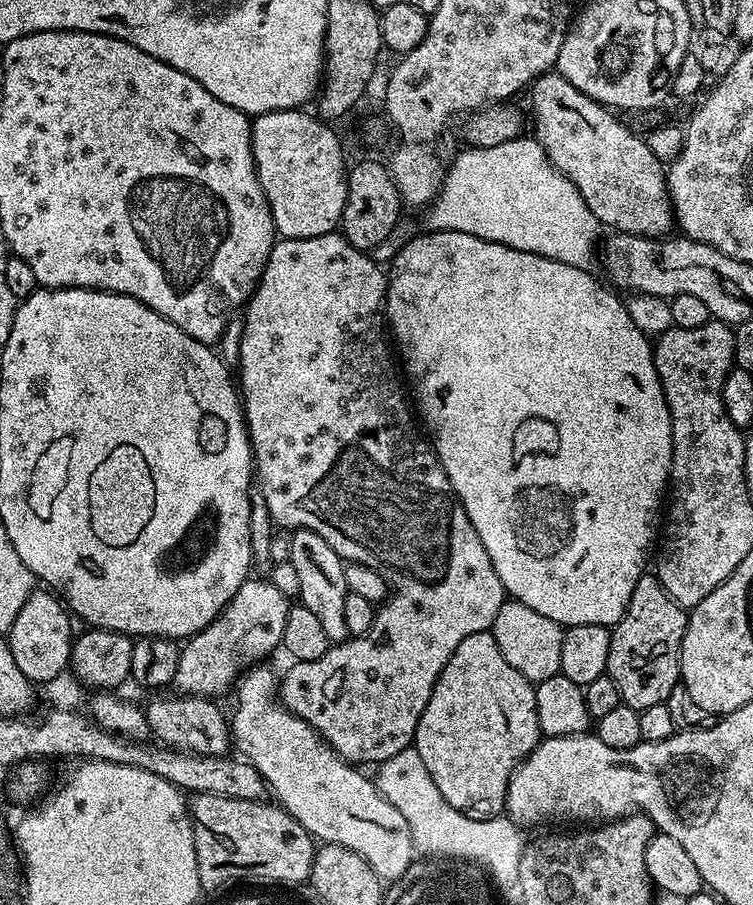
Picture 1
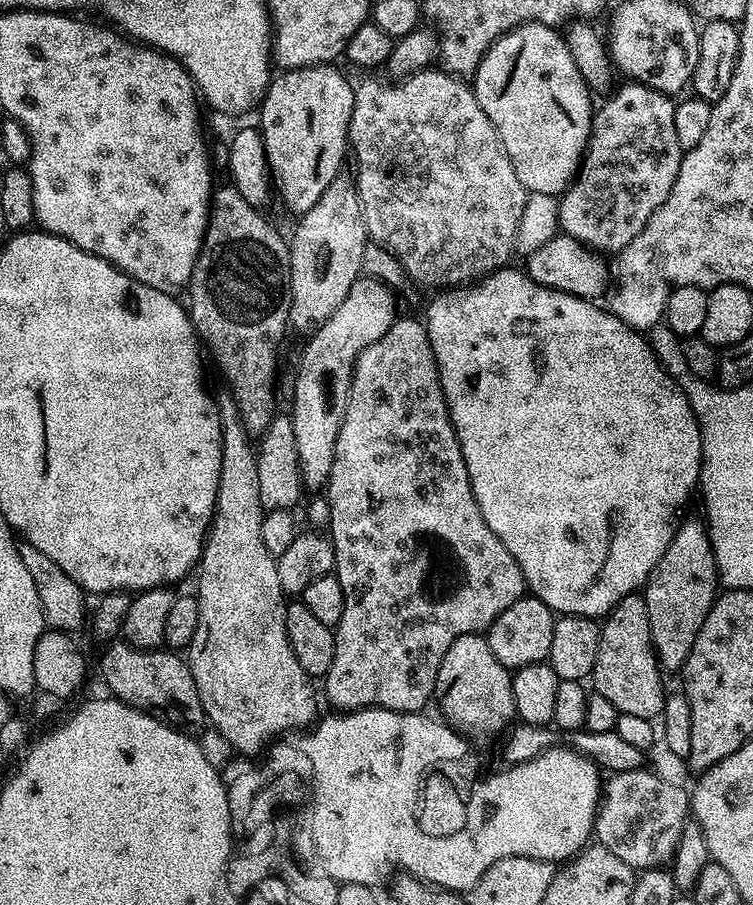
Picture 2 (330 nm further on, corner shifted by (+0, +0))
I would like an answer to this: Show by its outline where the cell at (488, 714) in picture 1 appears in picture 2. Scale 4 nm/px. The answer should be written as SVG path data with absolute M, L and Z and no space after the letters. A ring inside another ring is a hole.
M480 634L459 636L457 640L450 642L450 648L442 658L442 666L438 666L436 692L438 700L440 696L439 715L468 738L496 736L500 731L503 733L516 716L512 672L504 668L498 658L494 658L487 639Z

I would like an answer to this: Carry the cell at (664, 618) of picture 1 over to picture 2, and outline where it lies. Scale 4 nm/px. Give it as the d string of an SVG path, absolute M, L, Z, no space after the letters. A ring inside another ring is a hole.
M643 595L622 598L600 624L598 652L590 677L595 695L607 698L619 715L655 721L664 710L666 691L663 678L656 653L652 651L652 635Z

